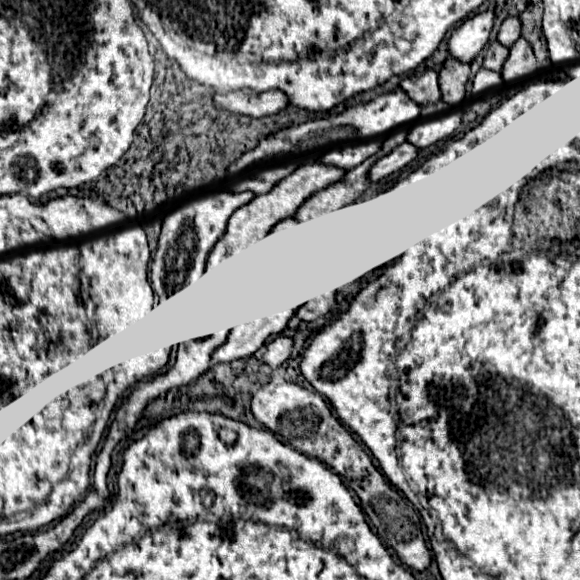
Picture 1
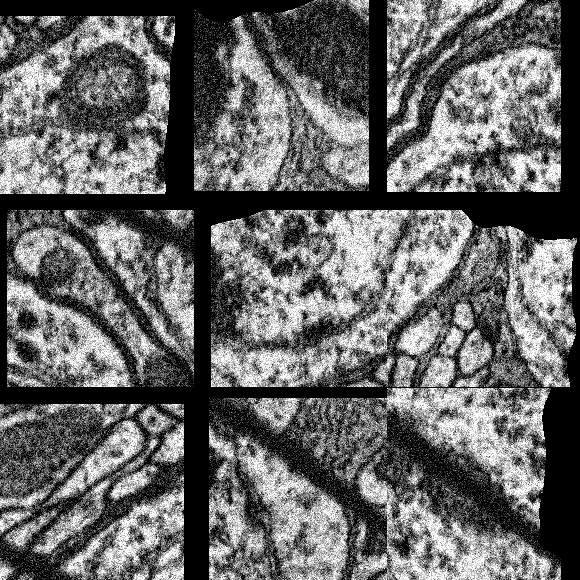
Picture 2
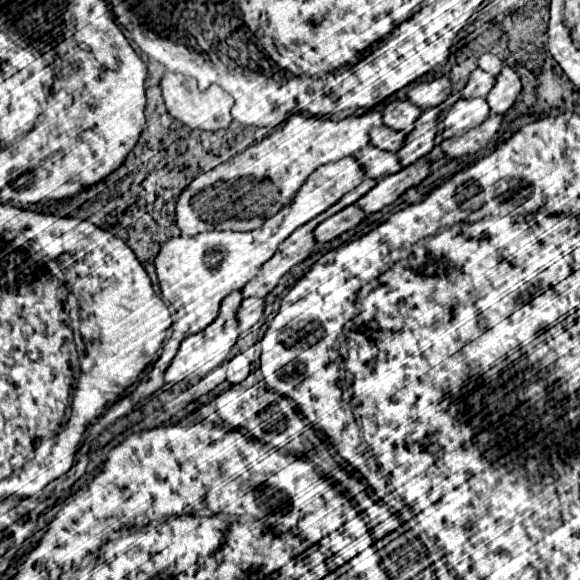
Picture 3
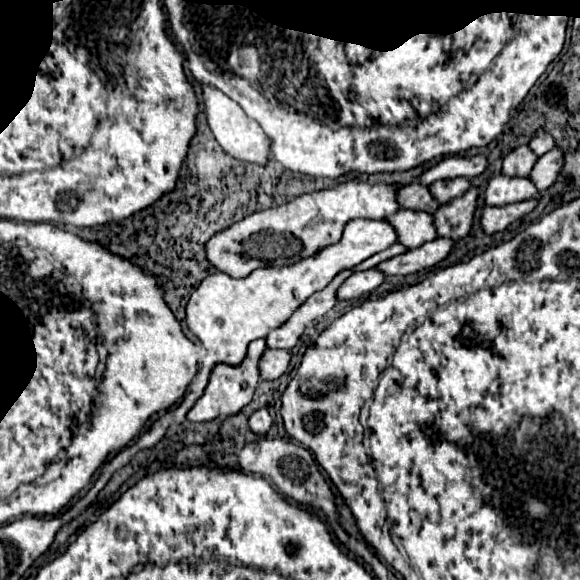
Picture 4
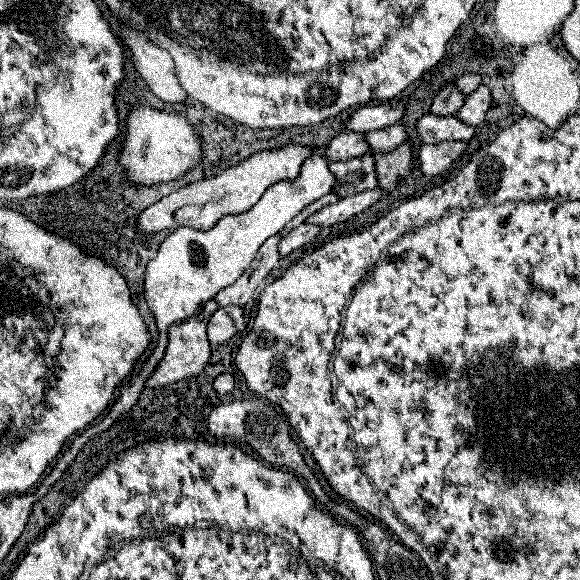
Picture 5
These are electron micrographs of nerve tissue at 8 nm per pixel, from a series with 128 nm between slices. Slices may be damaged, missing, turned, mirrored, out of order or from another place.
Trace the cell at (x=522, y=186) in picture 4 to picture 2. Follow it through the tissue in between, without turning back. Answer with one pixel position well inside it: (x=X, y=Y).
(x=438, y=377)

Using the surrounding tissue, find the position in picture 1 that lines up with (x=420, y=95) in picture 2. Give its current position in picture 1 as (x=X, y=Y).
(x=101, y=462)

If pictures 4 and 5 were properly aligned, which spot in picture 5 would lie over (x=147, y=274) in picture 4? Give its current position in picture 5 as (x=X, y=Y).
(x=104, y=243)

